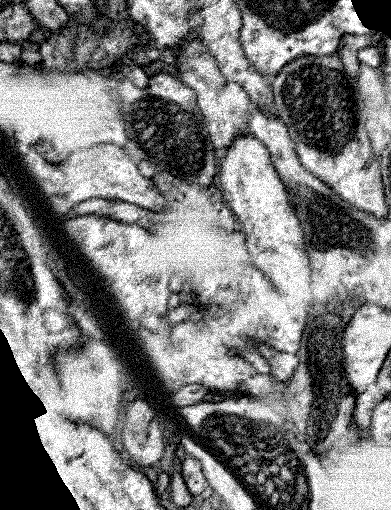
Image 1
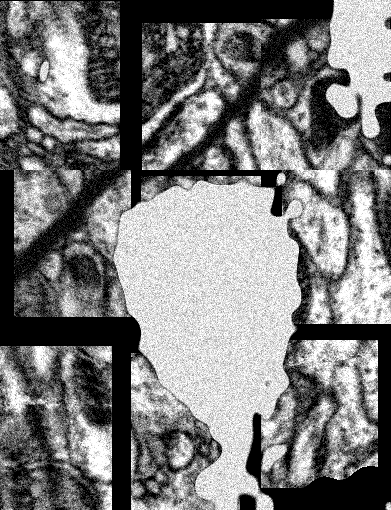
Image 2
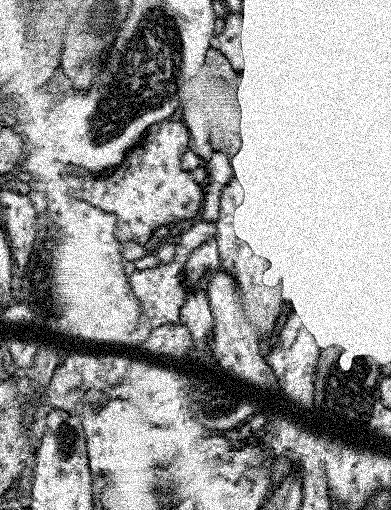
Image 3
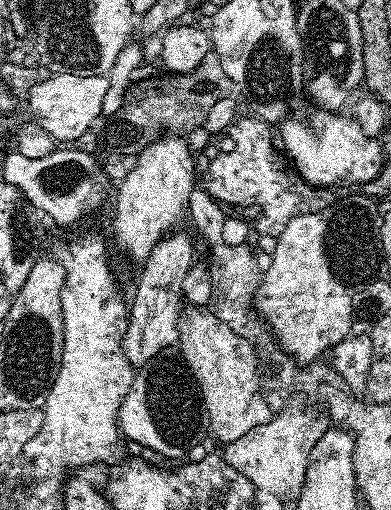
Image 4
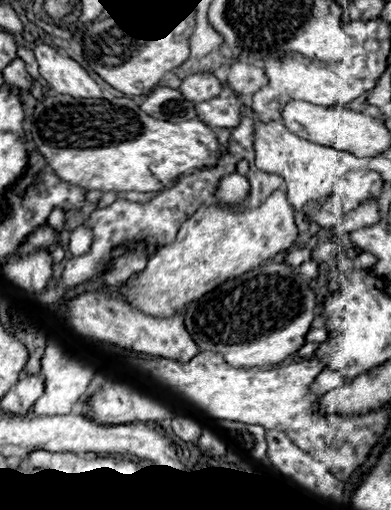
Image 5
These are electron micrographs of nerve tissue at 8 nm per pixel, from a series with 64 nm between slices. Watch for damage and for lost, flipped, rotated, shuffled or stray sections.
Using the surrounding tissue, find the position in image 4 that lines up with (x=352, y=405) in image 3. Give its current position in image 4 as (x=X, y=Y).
(x=23, y=355)

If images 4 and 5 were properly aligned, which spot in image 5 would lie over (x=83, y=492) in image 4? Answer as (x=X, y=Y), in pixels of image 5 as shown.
(x=358, y=392)

